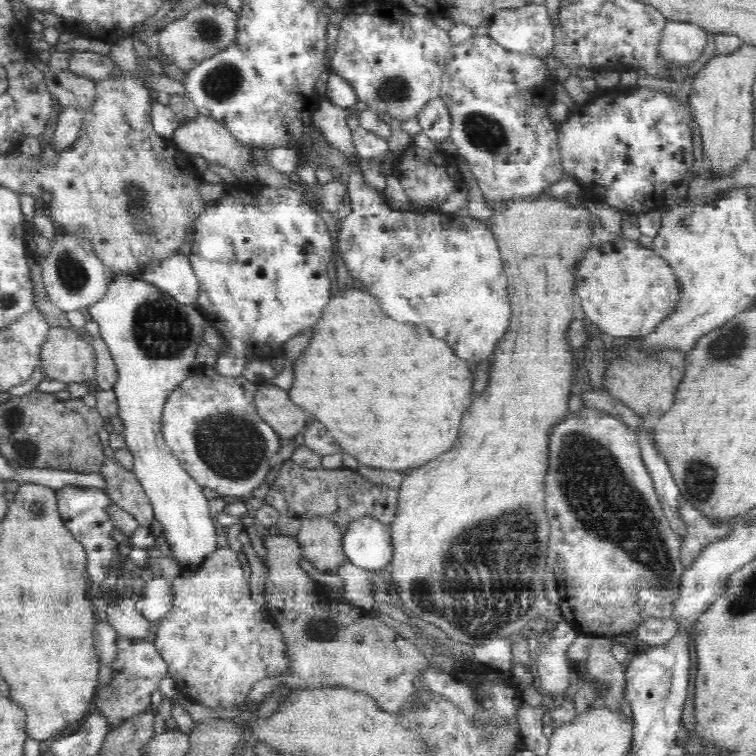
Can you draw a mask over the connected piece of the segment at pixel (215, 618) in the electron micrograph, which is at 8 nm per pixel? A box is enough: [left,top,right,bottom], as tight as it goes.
[153,545,286,708]

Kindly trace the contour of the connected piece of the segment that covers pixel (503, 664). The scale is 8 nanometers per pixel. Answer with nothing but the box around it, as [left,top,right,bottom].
[472,635,515,673]

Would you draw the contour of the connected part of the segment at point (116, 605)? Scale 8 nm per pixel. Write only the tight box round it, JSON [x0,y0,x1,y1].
[106,596,150,639]

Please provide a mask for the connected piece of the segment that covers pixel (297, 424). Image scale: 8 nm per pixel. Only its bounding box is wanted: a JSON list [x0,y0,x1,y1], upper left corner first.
[255,383,308,437]

